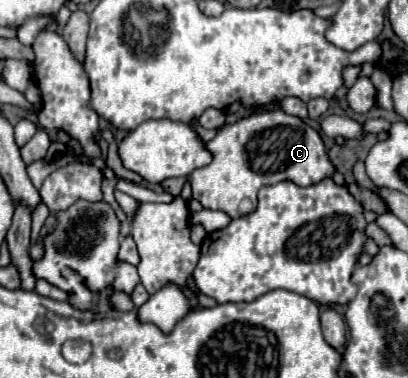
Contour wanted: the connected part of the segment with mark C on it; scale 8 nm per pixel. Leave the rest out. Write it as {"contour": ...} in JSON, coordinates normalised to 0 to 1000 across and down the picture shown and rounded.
{"contour":[[[686,283],[539,336],[505,389],[520,405],[520,431],[471,452],[471,526],[490,532],[500,553],[534,553],[564,574],[583,574],[583,542],[593,526],[627,537],[627,511],[642,489],[672,489],[706,474],[735,495],[755,495],[819,458],[819,437],[799,410],[779,347]]]}

